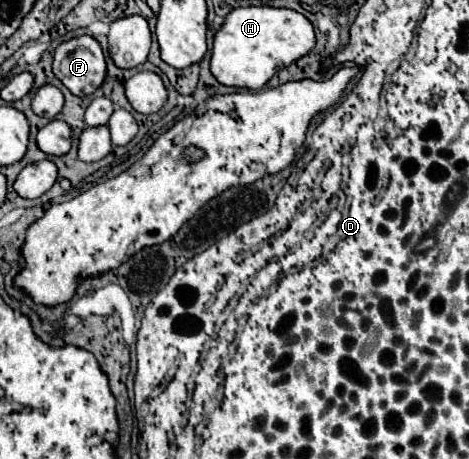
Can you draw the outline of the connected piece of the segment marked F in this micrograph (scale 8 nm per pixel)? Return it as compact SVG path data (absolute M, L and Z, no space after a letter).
M87 34L65 40L55 52L53 72L75 96L93 94L107 74L101 44Z

